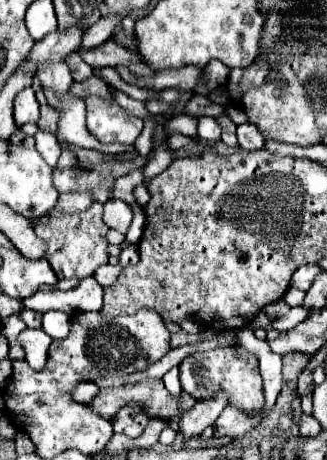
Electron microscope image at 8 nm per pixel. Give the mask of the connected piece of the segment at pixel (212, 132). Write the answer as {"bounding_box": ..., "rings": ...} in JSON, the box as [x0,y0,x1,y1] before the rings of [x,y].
{"bounding_box":[198,117,220,141],"rings":[[[200,117],[198,119],[198,137],[204,141],[218,141],[220,139],[220,125],[214,117]]]}

